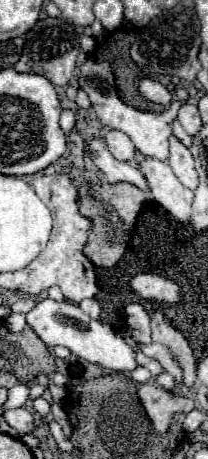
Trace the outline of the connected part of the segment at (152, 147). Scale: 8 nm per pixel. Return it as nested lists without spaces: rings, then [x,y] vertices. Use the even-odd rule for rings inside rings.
[[[86,59],[80,67],[80,73],[74,77],[72,85],[86,91],[90,103],[92,103],[92,109],[96,111],[98,119],[110,127],[110,129],[118,129],[122,133],[126,133],[136,149],[146,155],[146,157],[156,157],[160,161],[166,161],[168,159],[168,137],[172,135],[172,121],[174,117],[177,117],[178,111],[182,105],[179,100],[175,100],[171,103],[168,111],[164,113],[152,113],[152,111],[138,111],[130,105],[126,105],[124,101],[120,101],[118,97],[118,91],[116,91],[116,83],[114,83],[114,73],[112,73],[112,65],[108,61],[96,61],[96,59]]]

